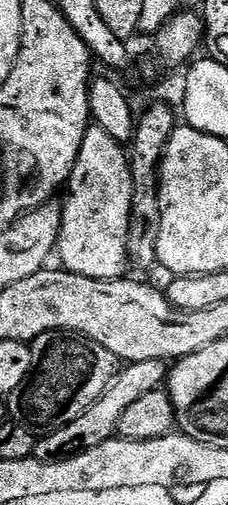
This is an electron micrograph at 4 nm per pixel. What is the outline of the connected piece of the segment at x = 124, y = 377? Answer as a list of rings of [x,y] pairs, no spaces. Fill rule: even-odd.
[[[163,359],[138,361],[117,370],[110,385],[106,385],[102,397],[98,397],[98,401],[94,401],[94,405],[90,405],[90,409],[86,409],[86,413],[82,413],[82,417],[74,417],[74,421],[70,421],[70,425],[62,425],[58,430],[48,431],[37,438],[32,458],[43,463],[66,461],[70,457],[81,455],[82,452],[94,449],[107,439],[113,438],[118,429],[118,420],[122,417],[122,413],[126,413],[127,406],[131,405],[133,401],[138,401],[146,393],[161,390],[165,386],[169,370],[169,364]]]

